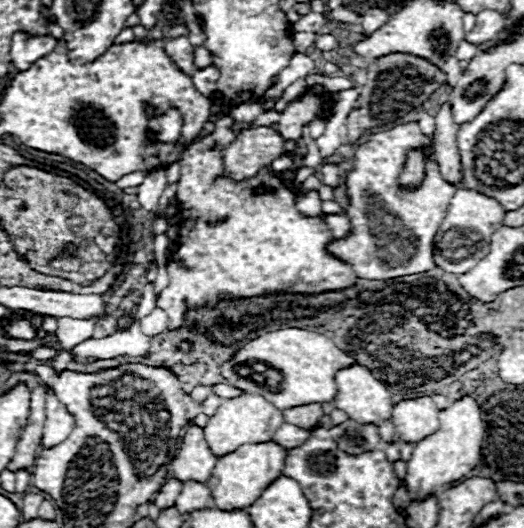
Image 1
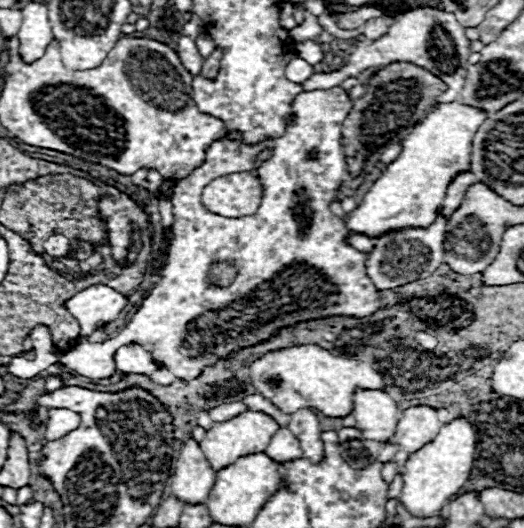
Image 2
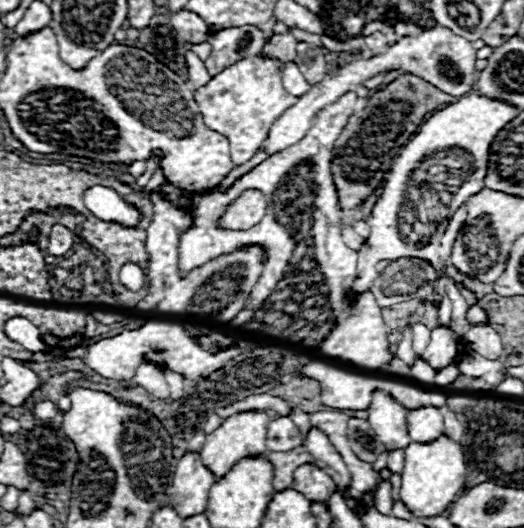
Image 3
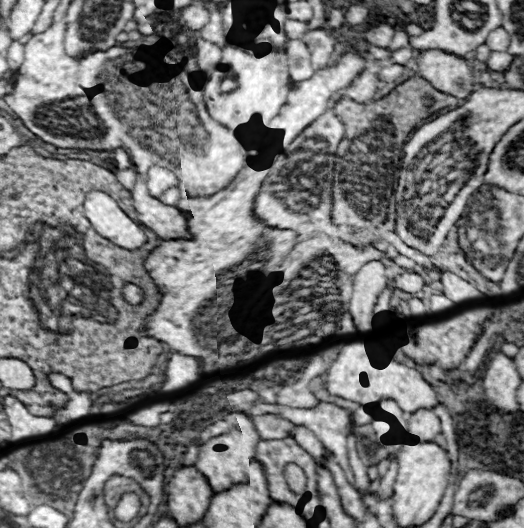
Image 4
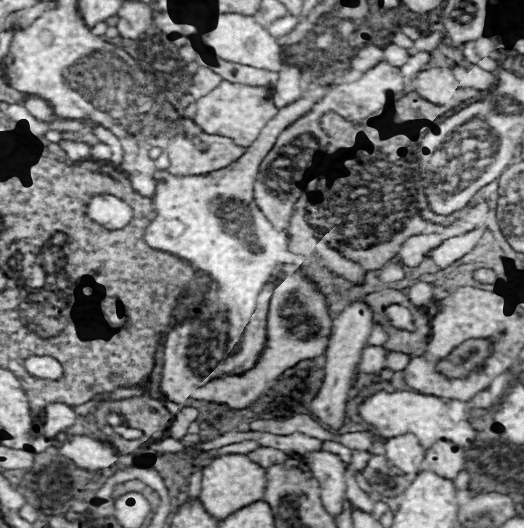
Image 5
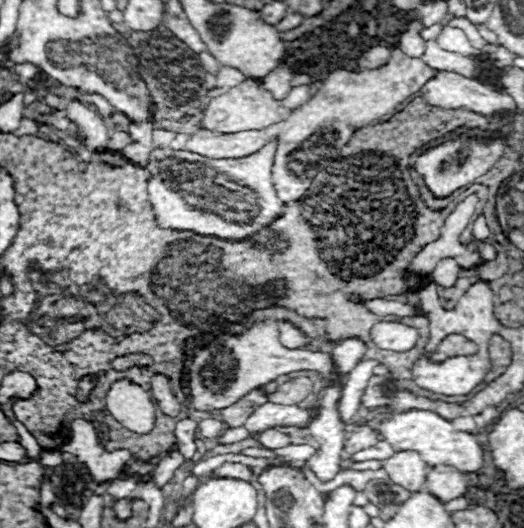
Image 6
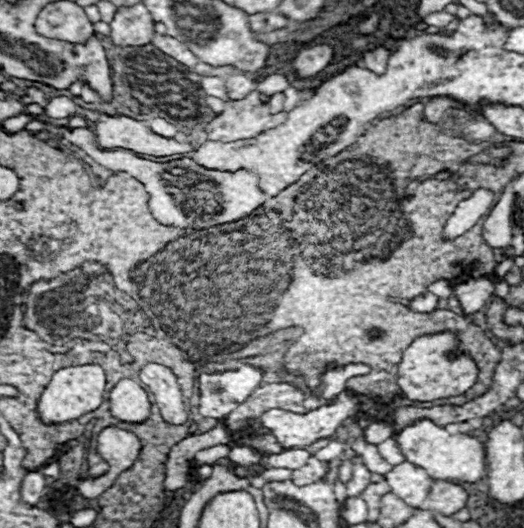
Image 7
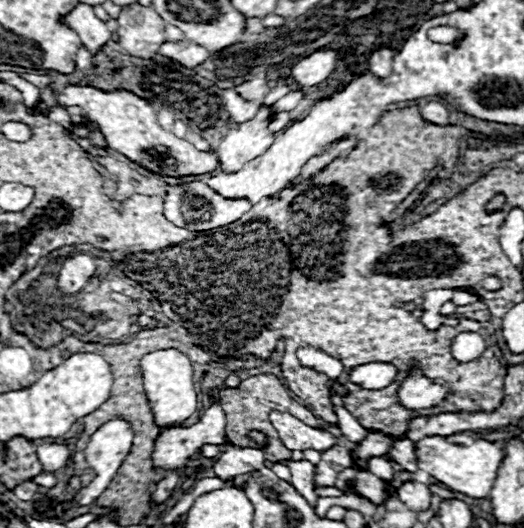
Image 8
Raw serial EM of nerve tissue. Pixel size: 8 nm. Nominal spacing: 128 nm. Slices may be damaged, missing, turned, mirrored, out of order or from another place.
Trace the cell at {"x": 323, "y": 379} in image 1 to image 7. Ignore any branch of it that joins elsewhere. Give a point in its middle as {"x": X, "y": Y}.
{"x": 462, "y": 457}

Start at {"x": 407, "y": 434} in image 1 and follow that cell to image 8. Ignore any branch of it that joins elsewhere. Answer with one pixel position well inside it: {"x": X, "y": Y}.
{"x": 455, "y": 515}

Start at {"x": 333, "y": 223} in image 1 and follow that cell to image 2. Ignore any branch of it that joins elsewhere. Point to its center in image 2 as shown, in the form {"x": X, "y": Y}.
{"x": 359, "y": 241}

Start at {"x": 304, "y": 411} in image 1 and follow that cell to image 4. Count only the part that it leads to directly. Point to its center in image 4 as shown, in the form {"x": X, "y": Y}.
{"x": 351, "y": 499}

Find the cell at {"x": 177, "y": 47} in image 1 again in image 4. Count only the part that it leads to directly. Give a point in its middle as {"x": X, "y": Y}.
{"x": 209, "y": 55}

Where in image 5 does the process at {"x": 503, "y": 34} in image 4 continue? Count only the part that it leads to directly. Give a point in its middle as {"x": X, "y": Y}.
{"x": 484, "y": 48}

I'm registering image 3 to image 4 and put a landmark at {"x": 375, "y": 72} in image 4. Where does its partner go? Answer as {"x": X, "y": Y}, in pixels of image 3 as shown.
{"x": 371, "y": 83}

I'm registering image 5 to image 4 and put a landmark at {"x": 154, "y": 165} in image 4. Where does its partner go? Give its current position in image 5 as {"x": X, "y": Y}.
{"x": 145, "y": 143}

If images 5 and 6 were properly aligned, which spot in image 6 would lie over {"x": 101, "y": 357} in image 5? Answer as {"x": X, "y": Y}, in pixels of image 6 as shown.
{"x": 111, "y": 355}

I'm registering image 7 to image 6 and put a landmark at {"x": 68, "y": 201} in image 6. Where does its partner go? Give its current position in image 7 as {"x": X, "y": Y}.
{"x": 72, "y": 198}

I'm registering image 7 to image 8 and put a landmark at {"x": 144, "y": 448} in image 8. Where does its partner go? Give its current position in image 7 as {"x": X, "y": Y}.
{"x": 149, "y": 455}

